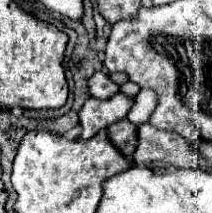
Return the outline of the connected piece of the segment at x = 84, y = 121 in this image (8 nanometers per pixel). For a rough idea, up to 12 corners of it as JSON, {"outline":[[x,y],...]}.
{"outline":[[121,92],[87,98],[79,110],[81,138],[89,140],[127,116],[133,100]]}

